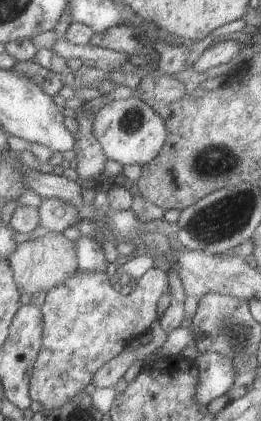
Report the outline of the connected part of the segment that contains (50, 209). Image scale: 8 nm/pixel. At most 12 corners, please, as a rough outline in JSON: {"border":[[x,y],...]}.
{"border":[[43,198],[40,226],[63,233],[80,222],[78,208]]}

